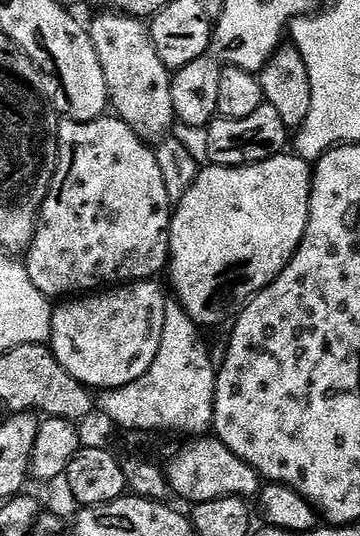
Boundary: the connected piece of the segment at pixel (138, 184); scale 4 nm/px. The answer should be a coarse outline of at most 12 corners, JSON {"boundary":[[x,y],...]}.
{"boundary":[[117,117],[60,125],[25,252],[43,295],[151,281],[173,207]]}

